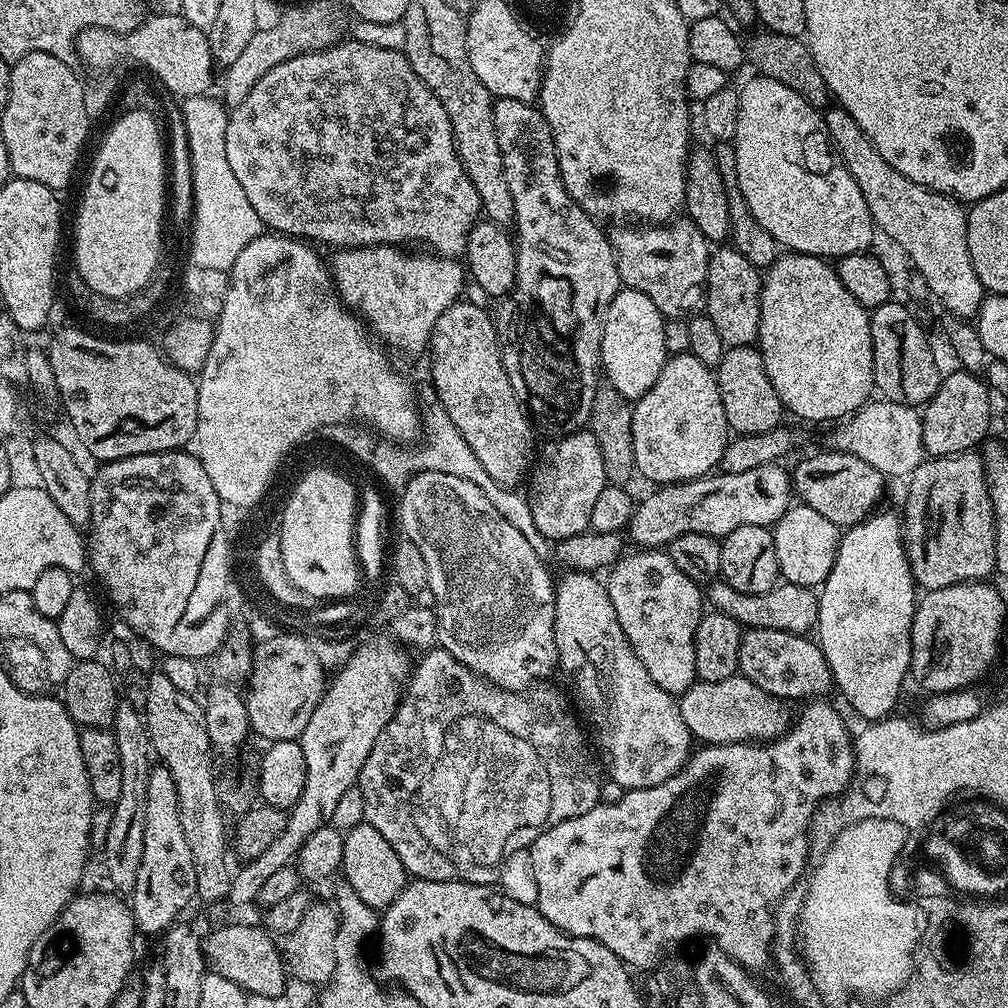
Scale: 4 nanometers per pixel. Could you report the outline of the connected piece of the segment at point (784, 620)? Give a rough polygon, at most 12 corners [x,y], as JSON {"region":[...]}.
{"region":[[803,584],[765,592],[707,585],[715,611],[745,629],[808,634],[820,597]]}

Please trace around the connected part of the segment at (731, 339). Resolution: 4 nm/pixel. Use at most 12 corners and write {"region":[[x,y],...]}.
{"region":[[708,258],[706,314],[728,348],[760,334],[761,269]]}

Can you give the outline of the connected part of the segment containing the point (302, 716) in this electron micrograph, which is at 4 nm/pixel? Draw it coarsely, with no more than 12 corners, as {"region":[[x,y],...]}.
{"region":[[303,635],[252,654],[244,705],[264,742],[299,741],[321,674]]}

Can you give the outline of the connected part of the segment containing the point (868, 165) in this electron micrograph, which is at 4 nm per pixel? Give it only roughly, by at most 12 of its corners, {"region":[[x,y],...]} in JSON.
{"region":[[846,109],[823,113],[873,225],[945,313],[986,293],[965,207],[898,174]]}

